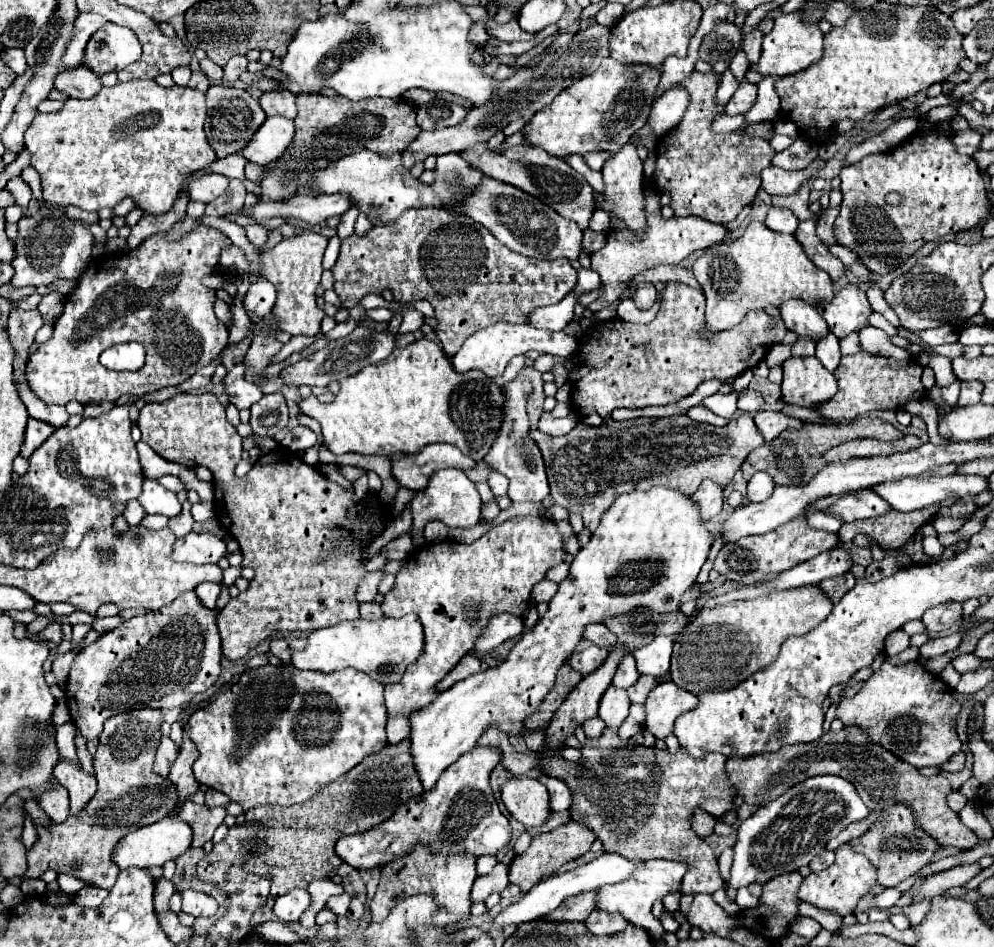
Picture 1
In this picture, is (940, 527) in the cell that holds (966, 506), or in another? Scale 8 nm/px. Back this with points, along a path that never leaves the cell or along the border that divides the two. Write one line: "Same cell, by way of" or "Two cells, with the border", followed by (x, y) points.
Two cells, with the border (937, 515), (943, 517), (965, 519)

